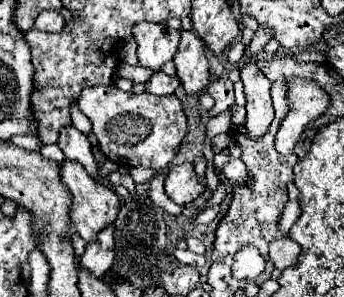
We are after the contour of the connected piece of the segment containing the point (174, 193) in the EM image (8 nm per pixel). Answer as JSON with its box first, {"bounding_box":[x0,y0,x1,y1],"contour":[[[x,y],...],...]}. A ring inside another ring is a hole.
{"bounding_box":[166,161,206,205],"contour":[[[192,161],[176,165],[168,171],[166,195],[172,201],[176,201],[178,205],[186,205],[186,203],[196,201],[204,193],[204,189],[206,189],[206,185],[198,179]]]}

